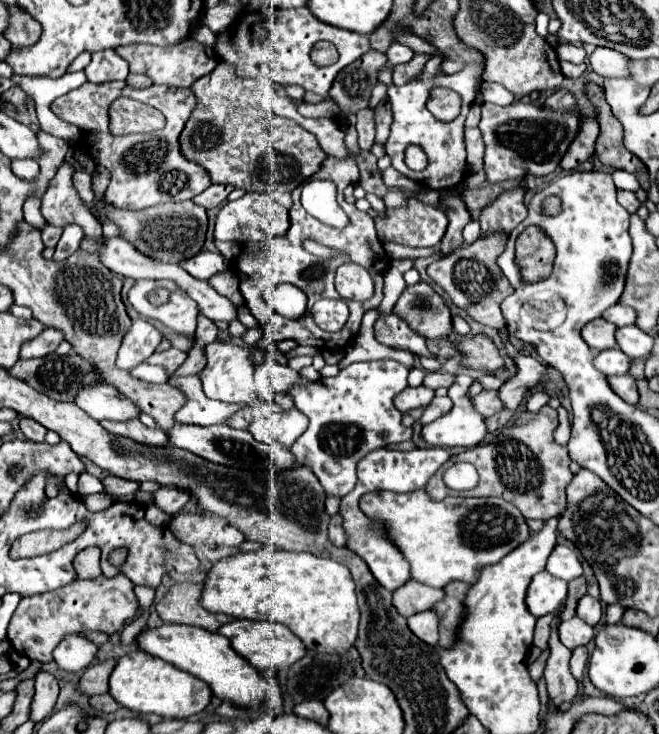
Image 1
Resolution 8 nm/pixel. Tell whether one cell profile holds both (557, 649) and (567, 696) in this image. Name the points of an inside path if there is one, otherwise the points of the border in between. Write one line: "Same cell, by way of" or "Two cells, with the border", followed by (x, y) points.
Same cell, by way of (563, 667)

